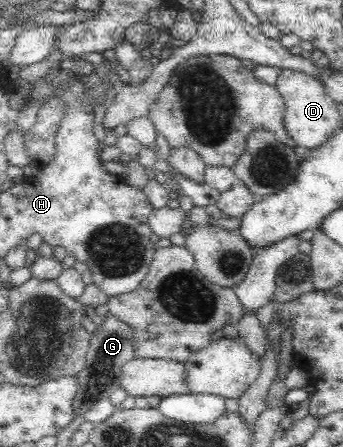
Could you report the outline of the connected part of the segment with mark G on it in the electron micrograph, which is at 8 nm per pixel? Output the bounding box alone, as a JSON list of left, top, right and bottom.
[72,313,135,416]

